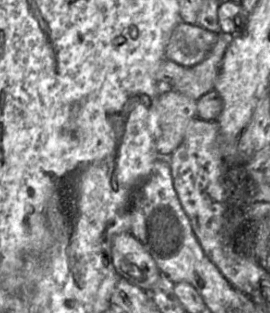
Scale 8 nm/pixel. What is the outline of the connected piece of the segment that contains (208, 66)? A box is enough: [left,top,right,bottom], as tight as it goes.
[171,34,235,100]

